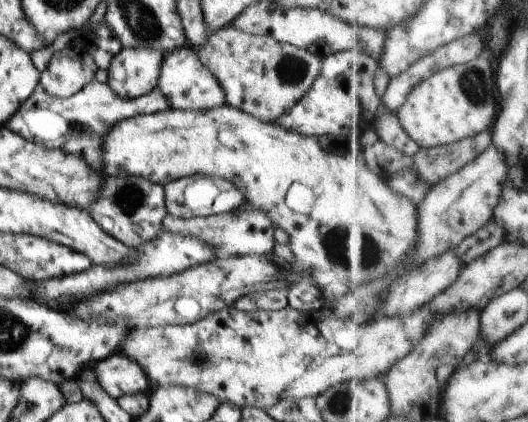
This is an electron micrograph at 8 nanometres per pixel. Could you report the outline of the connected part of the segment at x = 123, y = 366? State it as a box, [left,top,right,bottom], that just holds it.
[93,353,152,398]

